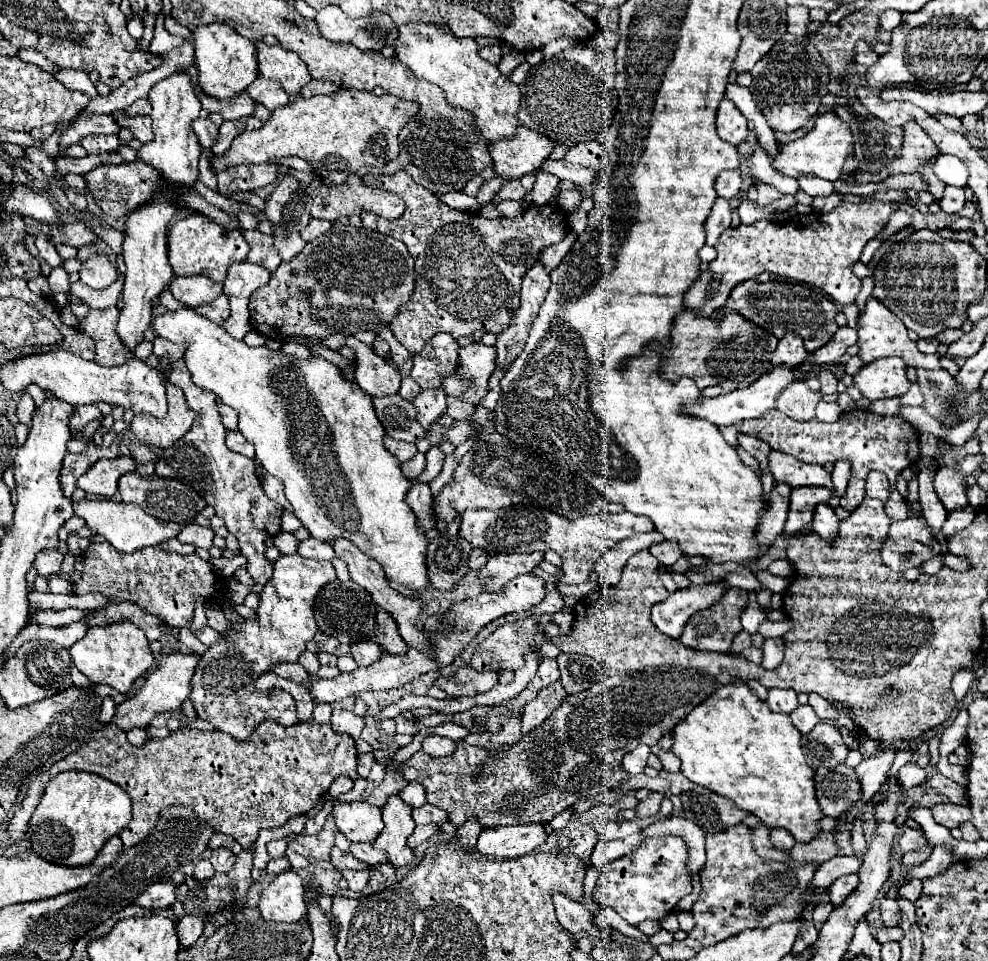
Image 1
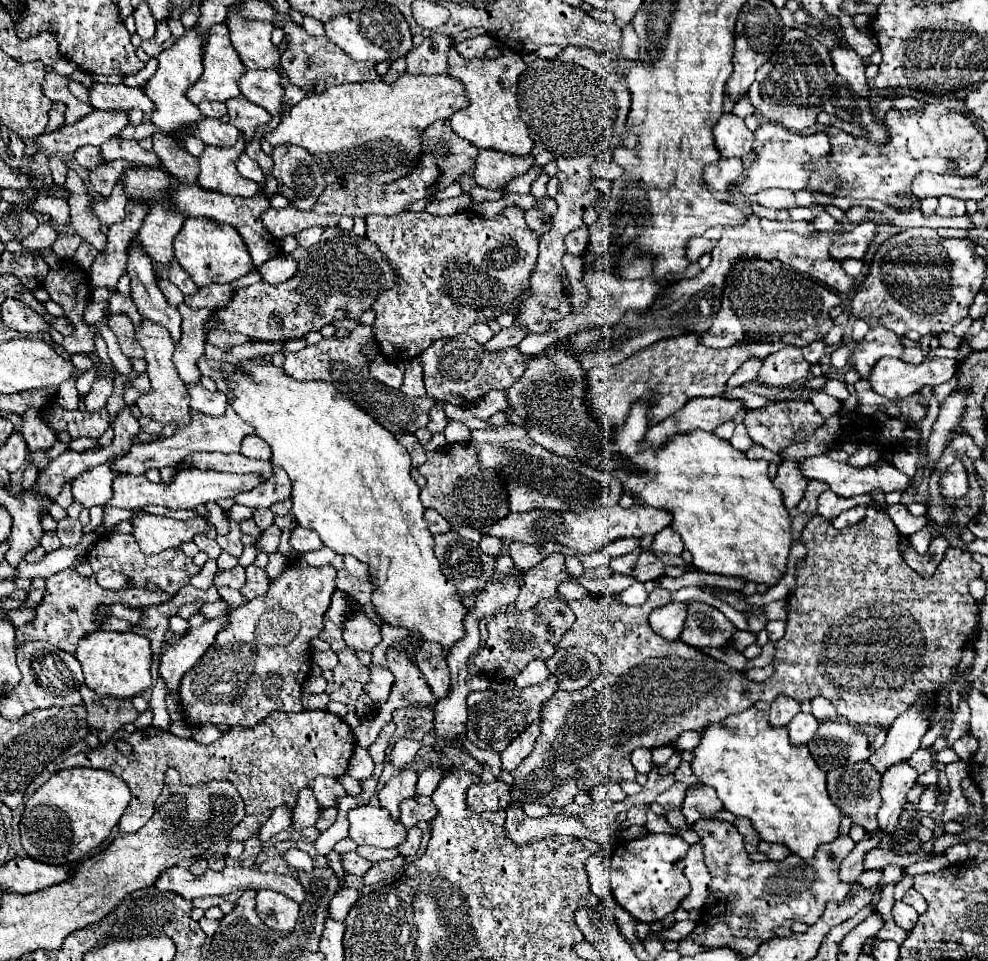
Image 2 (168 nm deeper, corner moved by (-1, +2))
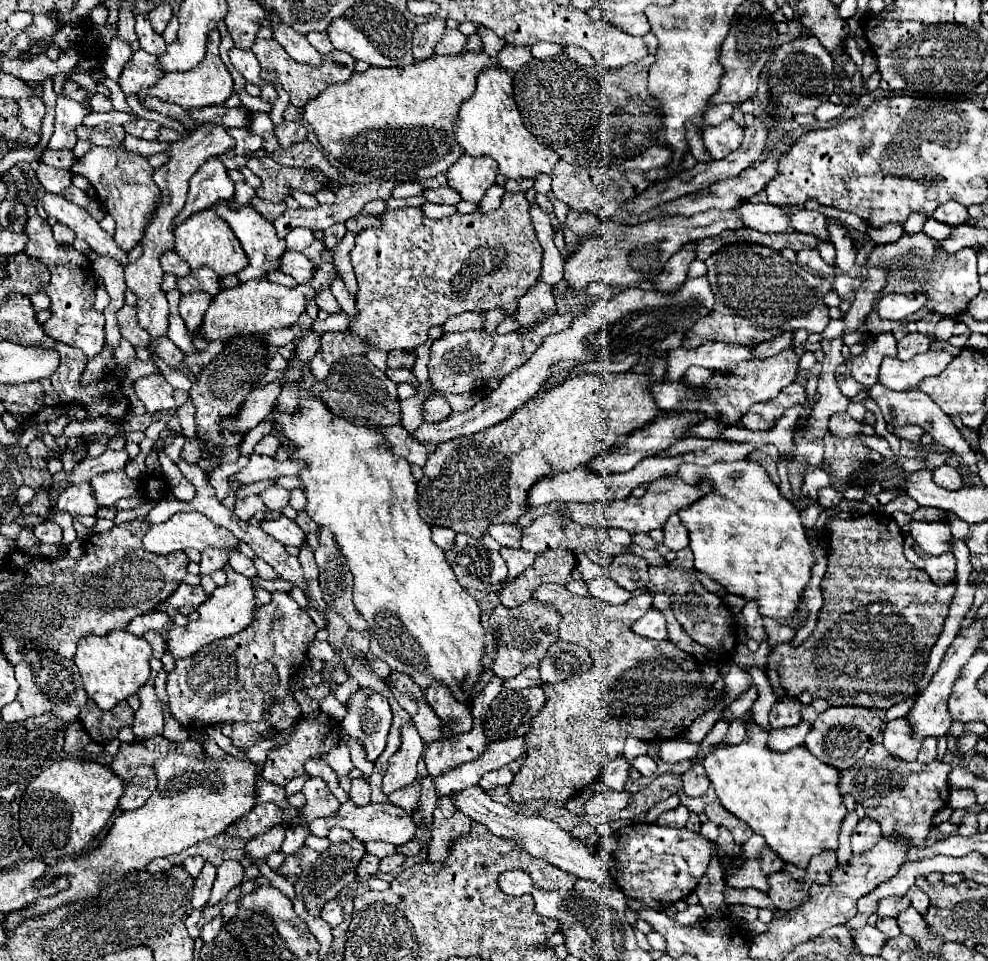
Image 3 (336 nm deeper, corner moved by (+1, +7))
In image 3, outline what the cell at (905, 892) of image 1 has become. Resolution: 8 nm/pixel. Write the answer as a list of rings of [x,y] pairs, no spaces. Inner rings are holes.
[[[912,886],[912,888],[908,890],[908,898],[910,898],[910,902],[912,902],[912,908],[916,908],[920,914],[924,914],[924,912],[928,910],[928,896],[926,896],[920,888]]]

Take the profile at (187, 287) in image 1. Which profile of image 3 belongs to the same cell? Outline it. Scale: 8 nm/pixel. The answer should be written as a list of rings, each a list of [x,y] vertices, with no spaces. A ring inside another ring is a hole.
[[[176,252],[164,254],[164,258],[160,260],[160,264],[162,264],[162,270],[164,270],[164,272],[174,274],[174,276],[178,276],[178,278],[182,278],[182,276],[186,276],[186,274],[190,272],[190,266],[188,266],[184,260],[180,260]]]

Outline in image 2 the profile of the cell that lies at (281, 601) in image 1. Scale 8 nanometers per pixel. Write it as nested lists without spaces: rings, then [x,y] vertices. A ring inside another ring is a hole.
[[[298,559],[270,583],[266,597],[248,601],[230,613],[230,623],[218,633],[210,651],[182,677],[180,703],[184,719],[190,725],[240,725],[254,727],[274,711],[302,711],[302,685],[310,671],[310,641],[320,635],[324,613],[330,607],[330,597],[336,591],[336,569],[330,565],[310,567]]]

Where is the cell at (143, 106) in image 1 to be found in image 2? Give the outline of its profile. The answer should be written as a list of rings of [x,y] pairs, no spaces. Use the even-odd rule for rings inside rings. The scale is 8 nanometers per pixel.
[[[92,111],[72,125],[64,125],[54,133],[40,135],[38,143],[46,153],[72,155],[82,145],[100,147],[106,139],[118,137],[118,131],[122,131],[126,125],[126,111]]]

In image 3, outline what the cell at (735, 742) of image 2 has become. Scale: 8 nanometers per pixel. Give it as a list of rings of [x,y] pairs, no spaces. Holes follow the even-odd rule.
[[[746,720],[746,740],[736,746],[716,746],[710,754],[706,754],[704,770],[716,790],[716,796],[720,798],[720,804],[744,820],[754,830],[754,834],[760,834],[784,862],[792,862],[798,868],[804,868],[808,866],[810,858],[822,850],[838,848],[838,832],[846,816],[846,806],[836,788],[838,770],[820,762],[806,748],[794,748],[788,752],[768,750],[768,730],[758,726],[754,720]]]

